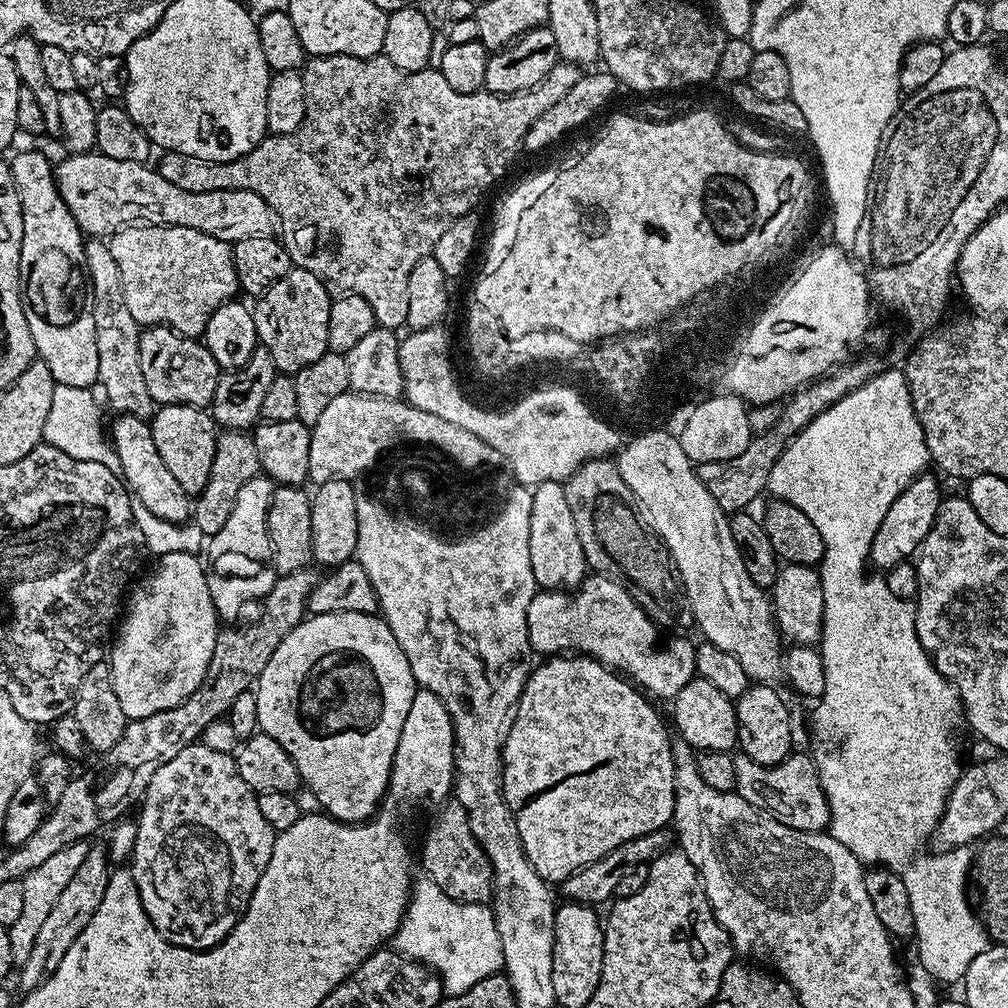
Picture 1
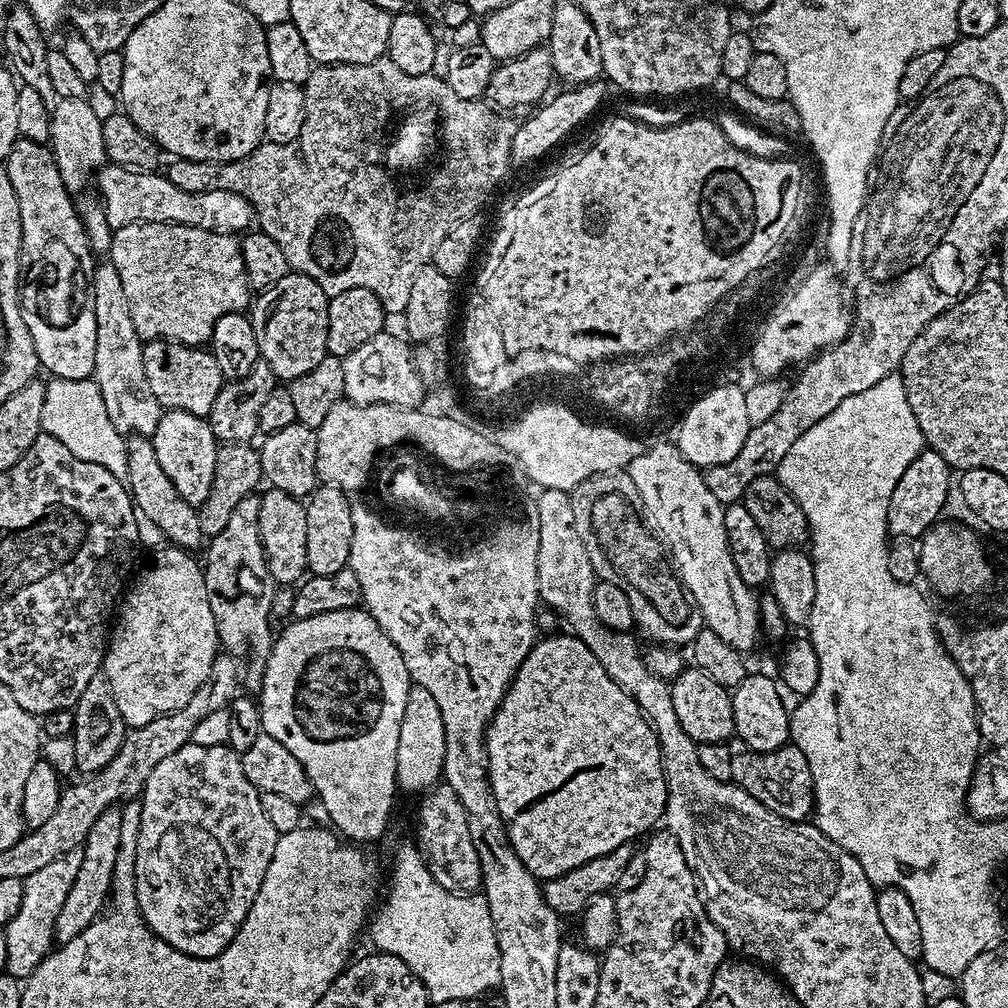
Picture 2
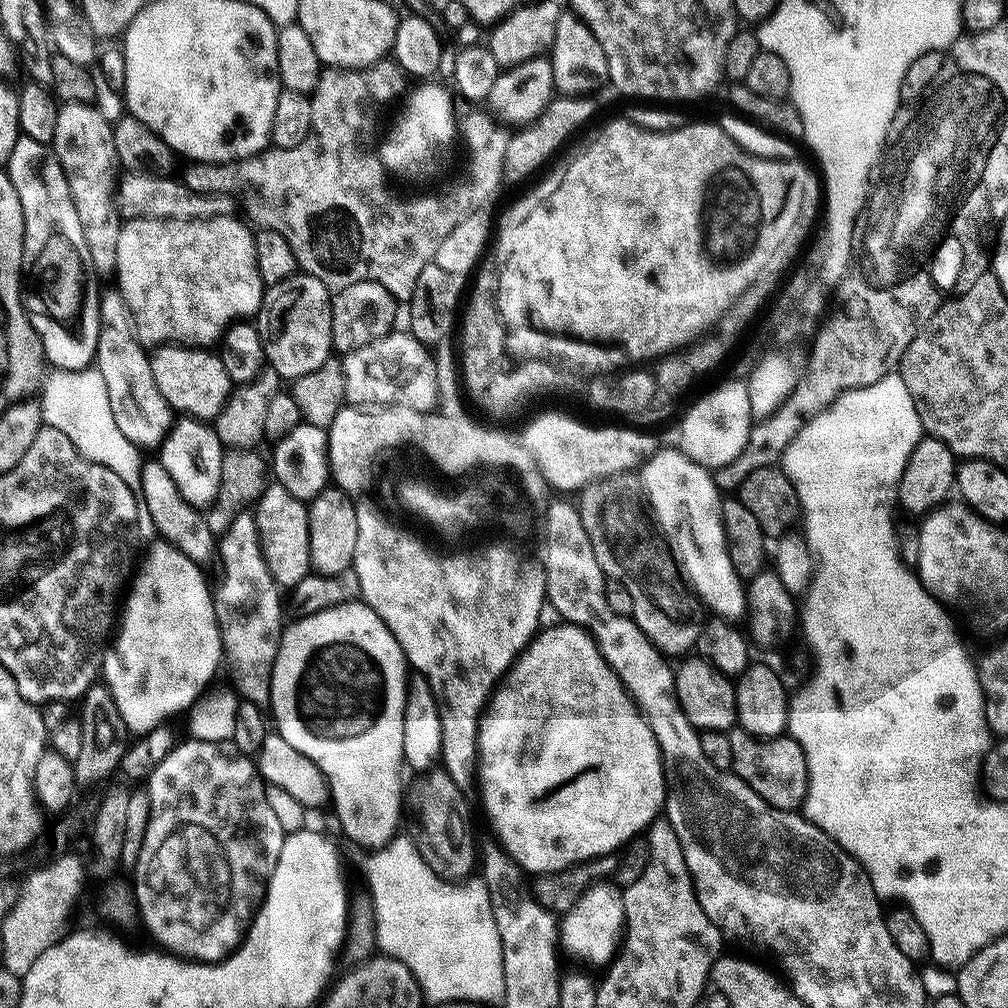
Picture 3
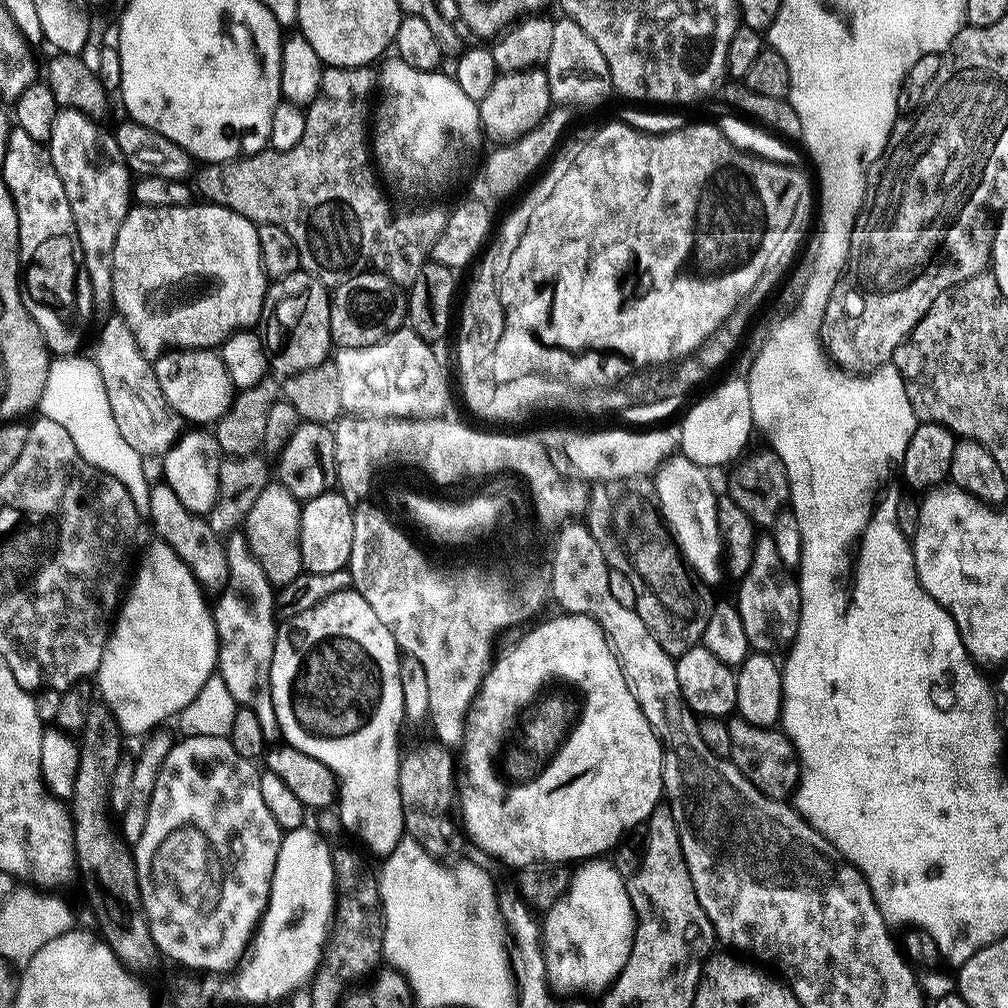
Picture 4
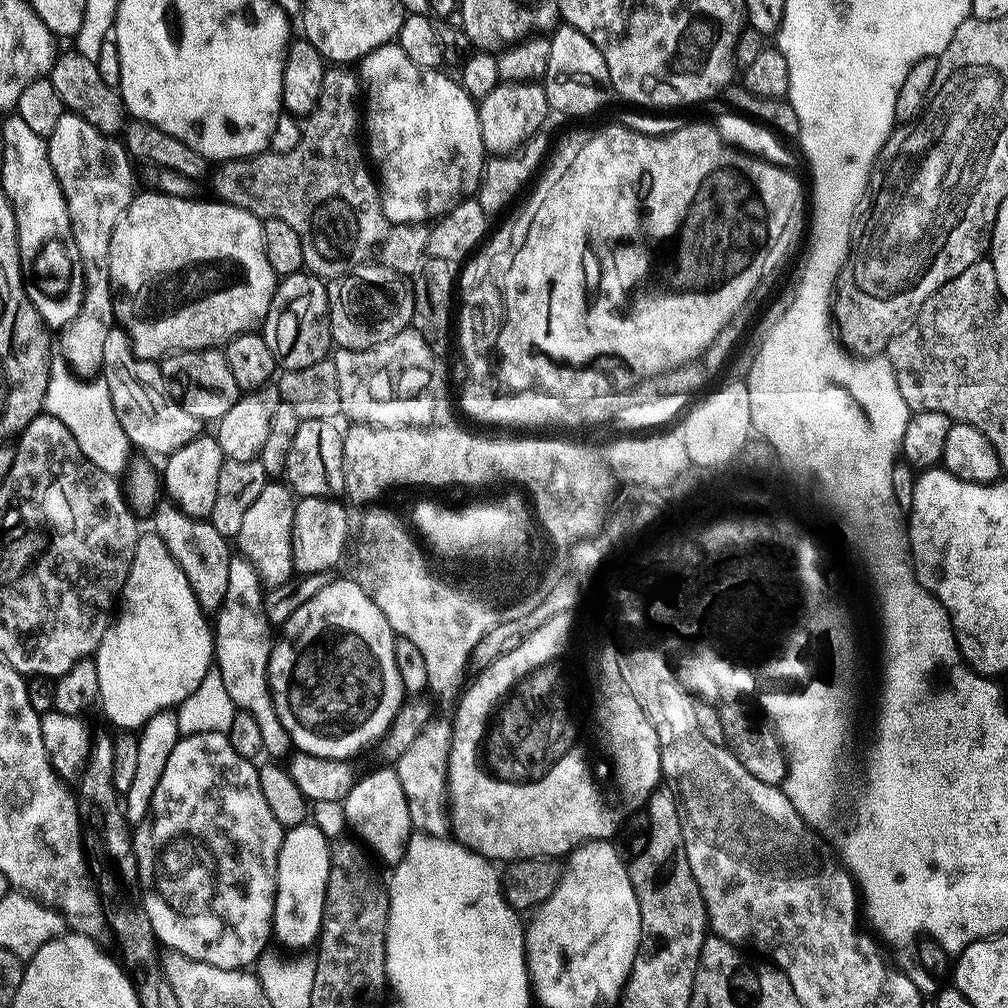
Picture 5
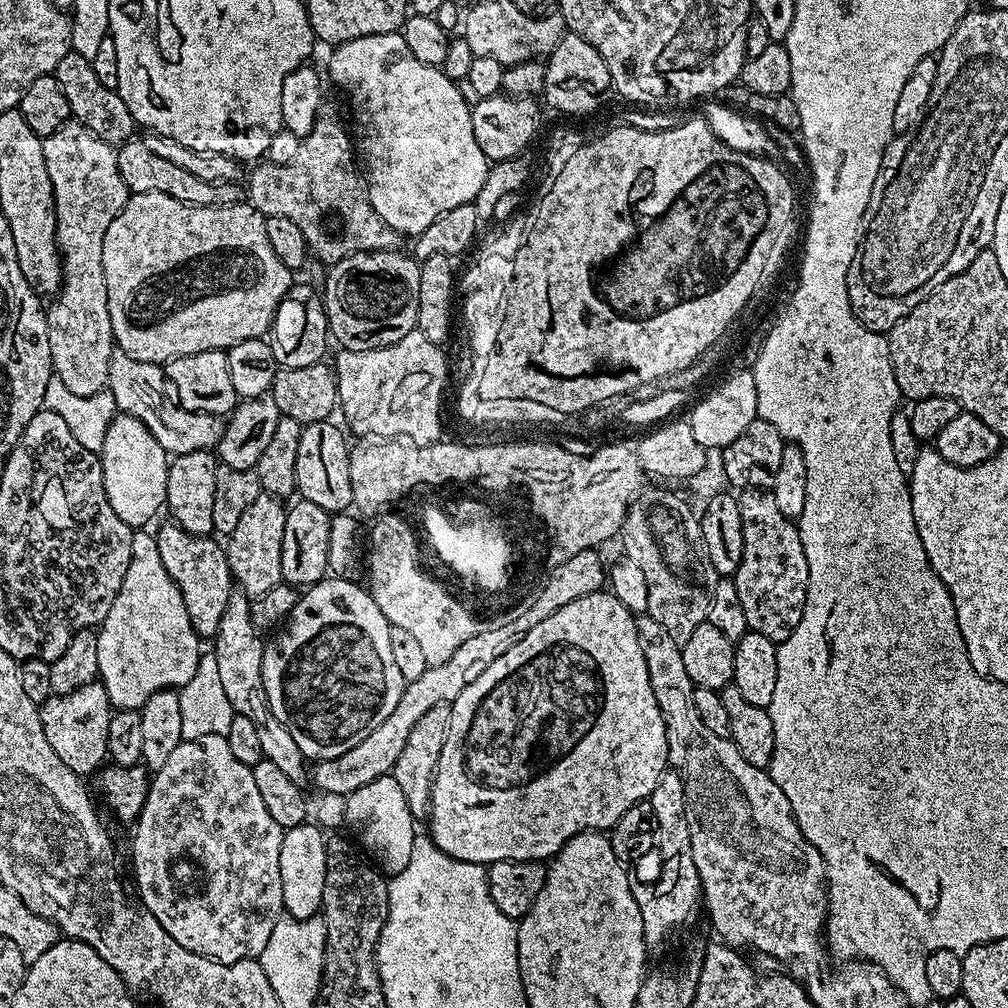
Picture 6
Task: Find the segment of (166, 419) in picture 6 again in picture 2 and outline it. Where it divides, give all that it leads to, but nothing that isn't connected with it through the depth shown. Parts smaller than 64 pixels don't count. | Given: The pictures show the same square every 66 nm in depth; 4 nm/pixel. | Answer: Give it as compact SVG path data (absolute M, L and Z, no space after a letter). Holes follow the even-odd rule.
M111 262L97 263L94 274L94 322L96 323L96 341L94 342L94 379L100 388L102 400L106 402L106 414L110 414L110 422L128 434L151 438L158 430L162 409L158 398L150 390L150 382L146 378L146 370L142 366L144 344L138 330L134 330L134 318L130 318L130 306L126 302L126 290L122 290L122 278L118 278L118 270Z

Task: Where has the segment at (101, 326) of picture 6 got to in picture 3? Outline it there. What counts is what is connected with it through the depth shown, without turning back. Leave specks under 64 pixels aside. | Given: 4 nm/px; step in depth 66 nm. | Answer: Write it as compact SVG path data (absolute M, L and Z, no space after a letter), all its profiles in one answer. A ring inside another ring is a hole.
M61 103L56 110L56 125L51 149L56 154L56 160L66 174L66 182L70 186L70 198L74 198L74 210L78 210L78 222L82 224L82 234L88 247L88 263L91 271L96 274L116 271L116 247L118 234L122 227L122 217L118 207L118 169L120 160L114 150L114 134L112 124L92 104Z

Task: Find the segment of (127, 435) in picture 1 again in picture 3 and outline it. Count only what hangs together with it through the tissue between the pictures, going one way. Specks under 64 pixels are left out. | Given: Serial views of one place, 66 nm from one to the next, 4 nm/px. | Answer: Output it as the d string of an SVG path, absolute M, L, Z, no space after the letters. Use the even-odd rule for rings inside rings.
M148 459L141 465L140 469L140 498L147 506L147 512L156 528L157 535L171 543L175 548L190 557L192 561L204 566L206 562L212 561L216 556L216 534L206 524L203 513L185 501L178 488L174 485L170 474L162 466L159 459Z

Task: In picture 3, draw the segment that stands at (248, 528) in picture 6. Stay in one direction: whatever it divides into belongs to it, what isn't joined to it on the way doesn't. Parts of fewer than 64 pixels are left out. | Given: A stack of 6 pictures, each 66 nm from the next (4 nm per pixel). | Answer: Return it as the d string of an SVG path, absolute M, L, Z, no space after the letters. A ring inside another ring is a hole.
M269 483L254 505L257 539L270 574L277 586L291 590L302 578L310 574L308 559L308 504L294 498L286 486Z

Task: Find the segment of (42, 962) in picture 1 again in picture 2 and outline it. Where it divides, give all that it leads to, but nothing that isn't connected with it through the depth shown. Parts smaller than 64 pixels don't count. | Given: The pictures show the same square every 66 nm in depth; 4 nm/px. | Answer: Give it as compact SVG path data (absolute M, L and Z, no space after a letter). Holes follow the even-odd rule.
M113 806L104 815L90 826L90 834L86 834L82 845L82 866L78 866L76 885L72 892L66 896L66 902L62 904L62 910L58 912L56 919L56 934L54 937L57 945L70 942L70 938L78 938L86 926L95 922L97 916L103 913L110 900L112 880L116 874L118 862L118 846L122 842L122 818L121 809Z

